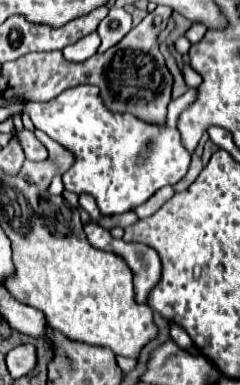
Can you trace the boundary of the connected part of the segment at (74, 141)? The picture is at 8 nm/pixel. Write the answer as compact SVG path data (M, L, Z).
M91 84L69 88L49 102L27 102L23 112L29 114L35 128L47 132L53 140L61 142L65 148L69 148L75 154L75 164L63 174L65 190L75 194L91 194L97 200L97 206L103 214L121 214L143 204L161 186L175 184L187 174L191 154L181 146L181 138L175 124L181 110L185 110L185 106L193 102L193 98L197 98L195 90L187 90L183 96L175 98L169 104L167 126L151 126L131 114L111 114L103 104L97 86L91 86Z

